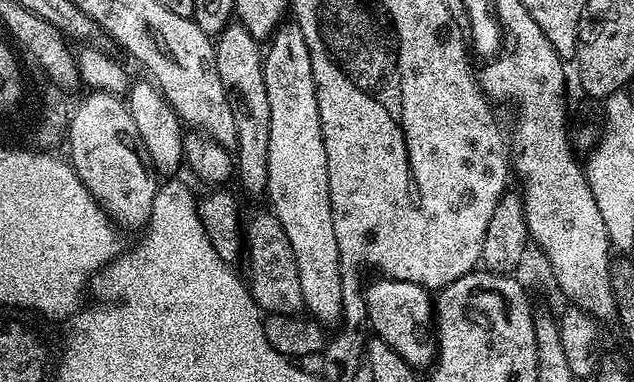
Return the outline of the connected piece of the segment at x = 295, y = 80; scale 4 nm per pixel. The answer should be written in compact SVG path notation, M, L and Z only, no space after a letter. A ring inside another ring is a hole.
M289 20L277 27L275 33L268 39L267 49L263 54L263 65L265 83L267 84L267 100L271 104L271 140L267 144L267 188L265 189L267 199L269 198L269 205L267 206L279 224L283 226L289 244L291 244L291 250L294 252L296 267L299 270L300 291L303 292L304 309L322 324L328 324L328 322L337 324L340 323L343 312L343 280L341 279L339 244L335 241L335 224L331 220L331 196L329 195L329 181L327 180L327 148L323 148L323 132L319 120L319 104L315 96L315 80L311 72L311 56L307 52L307 40L303 40L303 32L297 26L296 21Z

